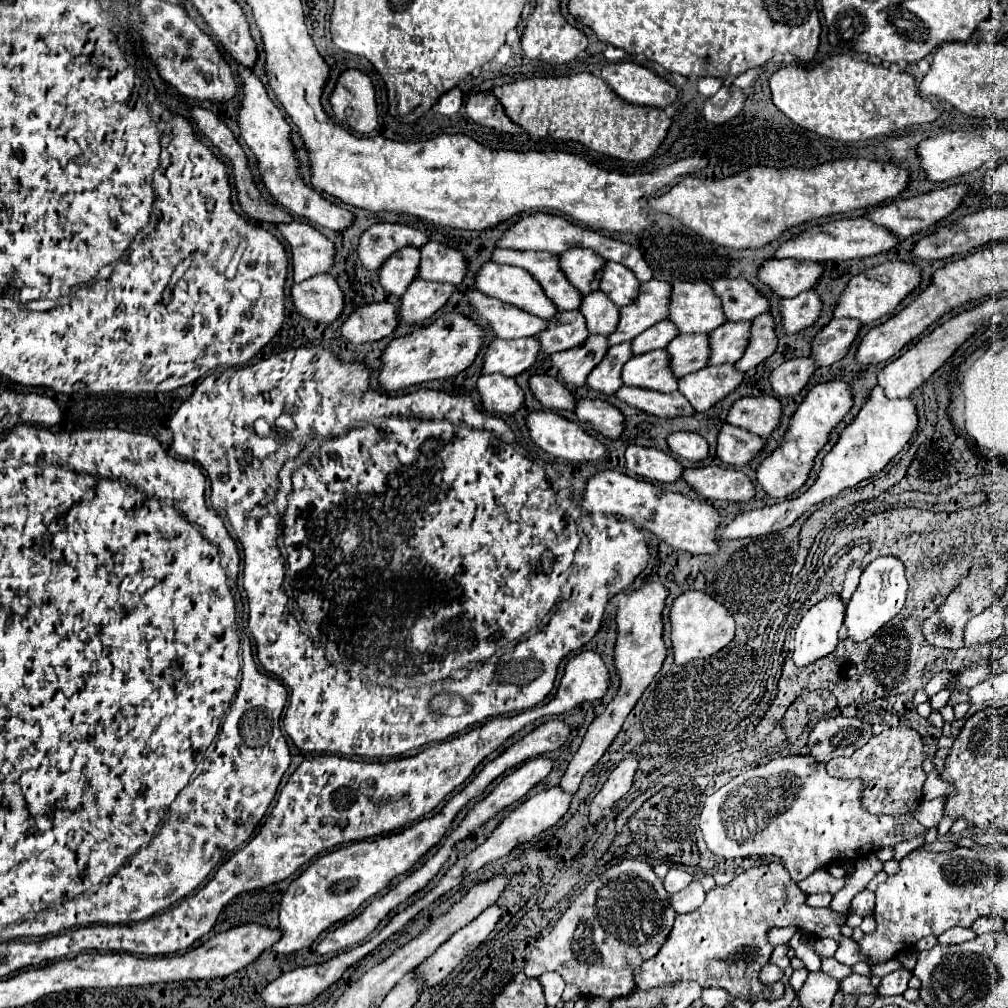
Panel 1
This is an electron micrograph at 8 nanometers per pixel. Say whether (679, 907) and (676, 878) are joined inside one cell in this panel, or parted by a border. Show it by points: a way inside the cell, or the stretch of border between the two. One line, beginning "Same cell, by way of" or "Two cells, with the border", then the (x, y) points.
Two cells, with the border (670, 895), (676, 894), (677, 892), (683, 890), (683, 888), (686, 888), (696, 877)

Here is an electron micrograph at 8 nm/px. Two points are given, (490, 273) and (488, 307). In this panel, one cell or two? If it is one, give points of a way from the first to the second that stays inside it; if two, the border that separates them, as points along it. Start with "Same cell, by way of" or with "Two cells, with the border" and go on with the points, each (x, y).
Two cells, with the border (474, 289), (547, 321)

